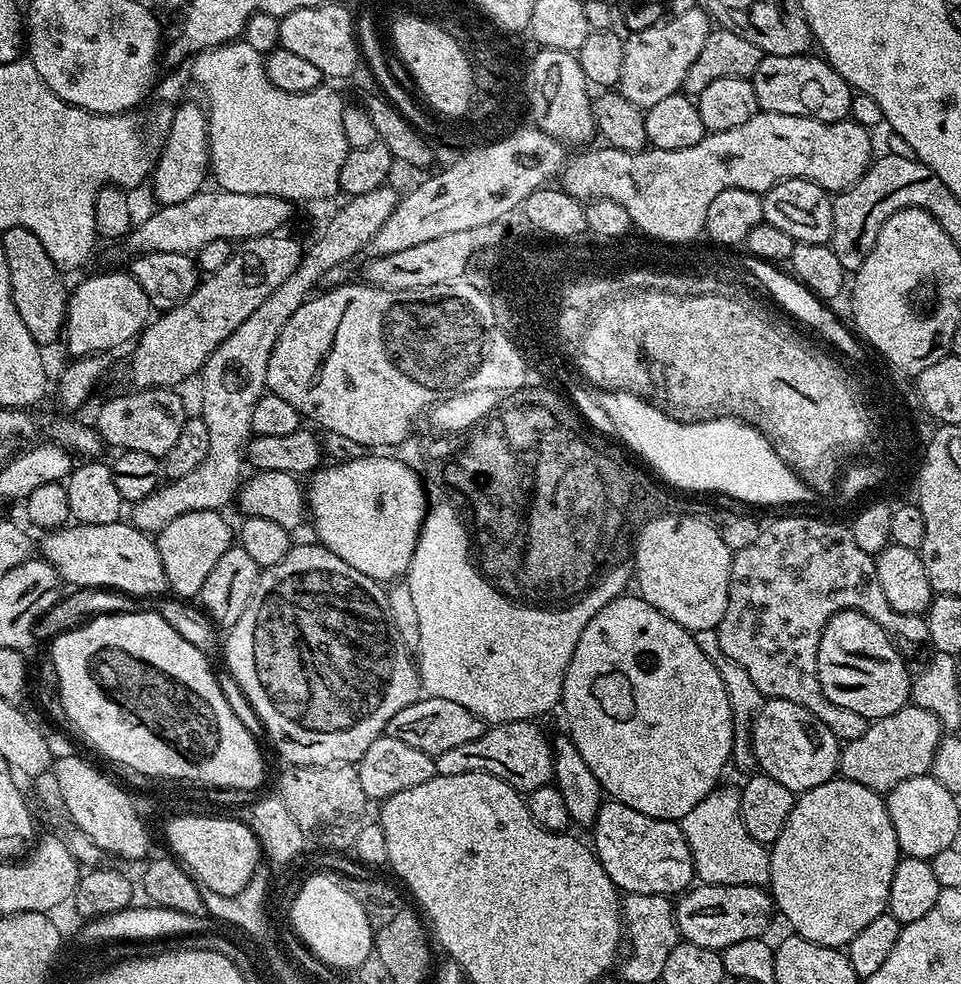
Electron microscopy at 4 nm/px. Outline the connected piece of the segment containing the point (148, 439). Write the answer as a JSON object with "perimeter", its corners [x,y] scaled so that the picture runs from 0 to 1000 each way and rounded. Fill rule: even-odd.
{"perimeter":[[[144,394],[117,402],[104,415],[98,426],[100,440],[113,456],[143,459],[174,465],[194,426],[191,407],[186,397],[177,394]]]}

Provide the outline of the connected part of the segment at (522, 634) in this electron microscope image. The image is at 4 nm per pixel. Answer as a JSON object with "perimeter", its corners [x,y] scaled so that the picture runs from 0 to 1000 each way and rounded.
{"perimeter":[[[450,512],[444,524],[441,525],[441,533],[437,536],[437,549],[429,564],[429,570],[422,582],[422,592],[426,596],[427,605],[431,610],[432,619],[435,622],[436,647],[438,648],[435,660],[435,682],[437,684],[437,697],[444,706],[452,709],[464,709],[467,713],[477,713],[477,717],[485,717],[489,726],[493,726],[503,732],[505,737],[515,738],[518,736],[530,736],[536,732],[557,733],[558,728],[570,724],[574,718],[584,714],[587,706],[587,686],[593,677],[593,669],[597,665],[597,657],[601,657],[601,648],[606,648],[606,640],[610,640],[610,632],[626,620],[639,608],[650,605],[656,598],[656,581],[649,575],[634,577],[620,590],[618,600],[612,609],[604,613],[602,617],[595,618],[595,621],[570,625],[565,622],[542,621],[527,614],[515,602],[509,601],[505,593],[501,593],[495,584],[492,584],[491,577],[487,576],[487,569],[484,569],[484,562],[487,560],[487,544],[480,540],[479,533],[470,524],[470,514]]]}

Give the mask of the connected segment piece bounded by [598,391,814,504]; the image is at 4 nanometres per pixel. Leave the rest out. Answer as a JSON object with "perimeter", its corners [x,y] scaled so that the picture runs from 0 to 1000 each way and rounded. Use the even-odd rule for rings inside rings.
{"perimeter":[[[625,397],[623,401],[623,418],[632,426],[633,423],[637,426],[633,427],[640,442],[646,443],[644,446],[648,454],[655,460],[663,459],[671,468],[666,467],[692,493],[700,492],[701,495],[713,496],[716,500],[750,500],[753,504],[763,504],[764,507],[775,508],[778,512],[841,512],[847,507],[847,501],[840,490],[832,487],[822,473],[814,470],[814,465],[810,465],[803,450],[790,437],[783,435],[773,427],[750,425],[736,427],[729,431],[711,431],[697,425],[666,402],[658,401],[657,398]]]}

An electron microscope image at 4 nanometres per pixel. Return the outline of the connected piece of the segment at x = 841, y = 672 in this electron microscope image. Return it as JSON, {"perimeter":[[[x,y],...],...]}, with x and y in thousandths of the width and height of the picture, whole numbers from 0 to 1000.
{"perimeter":[[[876,620],[860,632],[855,648],[851,652],[851,693],[857,698],[860,709],[874,720],[893,726],[901,733],[917,732],[933,724],[946,714],[947,684],[937,668],[938,660],[914,632],[909,632],[899,622]]]}

